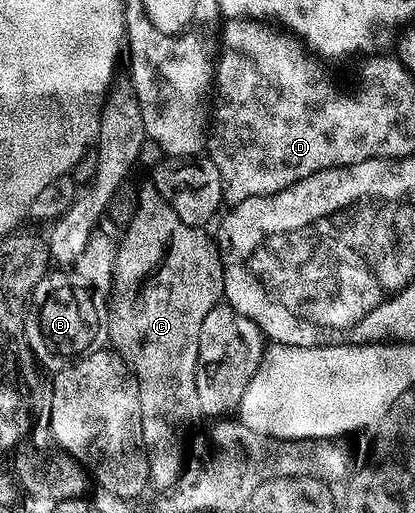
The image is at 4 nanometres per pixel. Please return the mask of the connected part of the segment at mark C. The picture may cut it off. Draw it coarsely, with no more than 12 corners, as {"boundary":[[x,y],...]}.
{"boundary":[[150,182],[117,241],[109,347],[138,387],[150,484],[183,479],[211,233]]}

